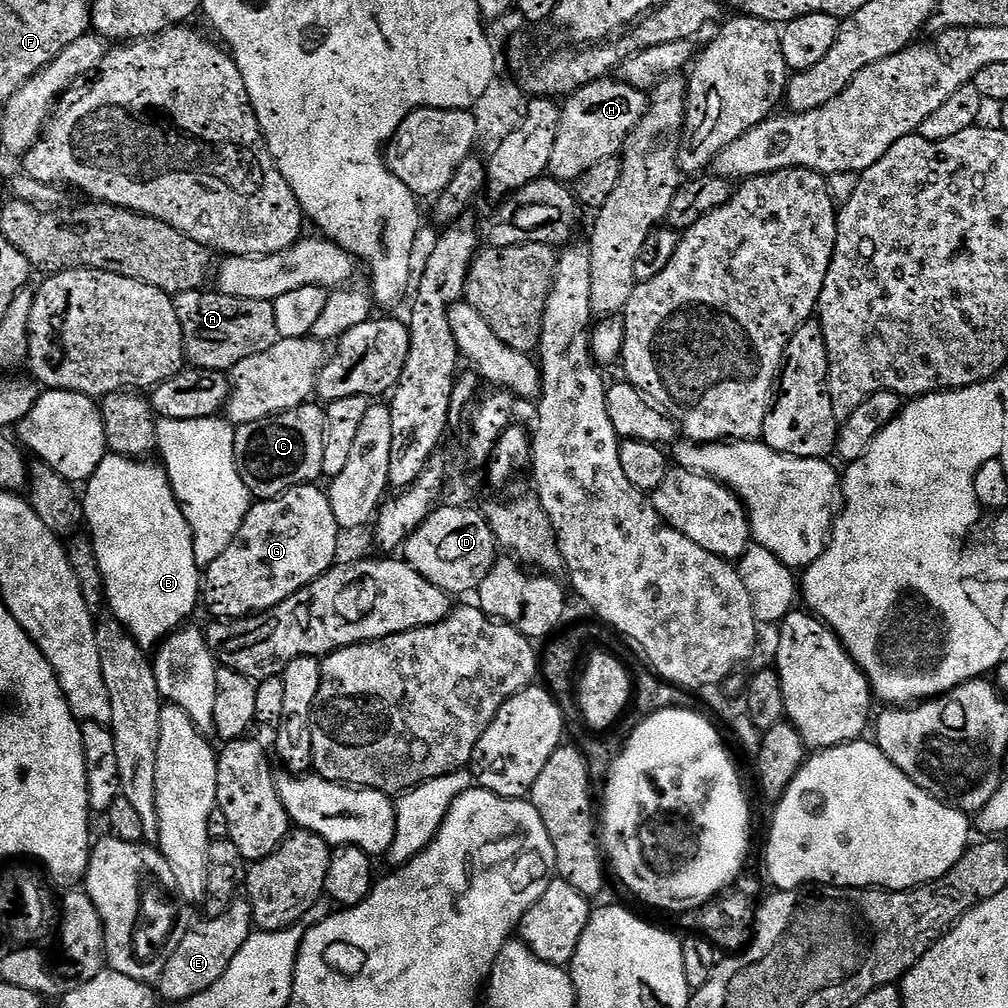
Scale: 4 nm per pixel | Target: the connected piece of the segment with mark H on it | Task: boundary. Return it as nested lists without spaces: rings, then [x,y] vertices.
[[[619,78],[595,80],[567,97],[562,104],[558,142],[554,142],[554,154],[550,154],[551,179],[575,182],[590,166],[602,162],[602,158],[619,157],[628,135],[644,117],[649,99],[648,92],[639,92]]]

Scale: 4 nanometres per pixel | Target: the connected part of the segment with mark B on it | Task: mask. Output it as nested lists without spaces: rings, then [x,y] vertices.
[[[109,454],[105,456],[104,461],[94,470],[94,474],[86,481],[86,487],[83,489],[82,499],[84,502],[84,519],[86,528],[92,531],[92,548],[91,555],[95,556],[97,564],[100,567],[102,578],[104,579],[104,594],[108,605],[111,608],[111,615],[120,621],[128,629],[136,641],[142,646],[159,645],[168,639],[177,629],[185,627],[192,616],[192,611],[199,605],[202,600],[202,568],[197,564],[194,558],[194,538],[190,526],[184,517],[184,511],[180,508],[180,503],[176,501],[176,494],[172,489],[172,483],[168,480],[168,473],[159,463],[148,464],[152,462],[141,462],[139,459],[131,456],[118,456]]]

